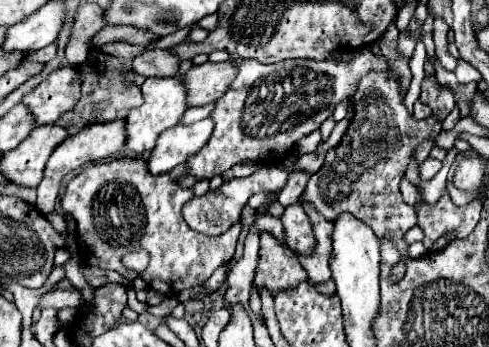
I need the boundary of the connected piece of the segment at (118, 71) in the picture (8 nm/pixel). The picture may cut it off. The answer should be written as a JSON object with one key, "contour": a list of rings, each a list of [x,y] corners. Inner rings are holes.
{"contour":[[[114,41],[108,43],[104,47],[92,47],[86,61],[78,67],[78,73],[82,75],[82,97],[80,101],[72,107],[72,111],[64,113],[56,125],[64,127],[70,135],[76,135],[84,125],[92,123],[92,121],[114,121],[114,119],[124,119],[128,115],[128,109],[134,109],[140,105],[142,97],[140,97],[140,87],[126,81],[124,79],[124,69],[132,71],[132,59],[140,53],[144,53],[146,49],[150,49],[154,45],[154,41],[150,41],[148,45],[130,45],[126,41]]]}

